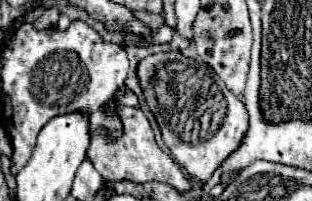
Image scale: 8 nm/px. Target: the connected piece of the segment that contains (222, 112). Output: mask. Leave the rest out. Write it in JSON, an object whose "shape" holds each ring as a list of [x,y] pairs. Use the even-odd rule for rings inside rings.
{"shape":[[[180,51],[148,55],[138,63],[136,73],[148,109],[154,113],[162,139],[174,159],[200,183],[208,181],[246,133],[244,103],[222,83],[210,65],[184,57]]]}

